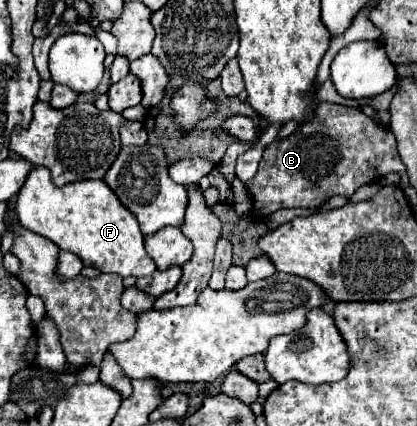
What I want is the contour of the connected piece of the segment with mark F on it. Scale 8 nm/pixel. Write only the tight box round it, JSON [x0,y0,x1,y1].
[16,165,156,277]

